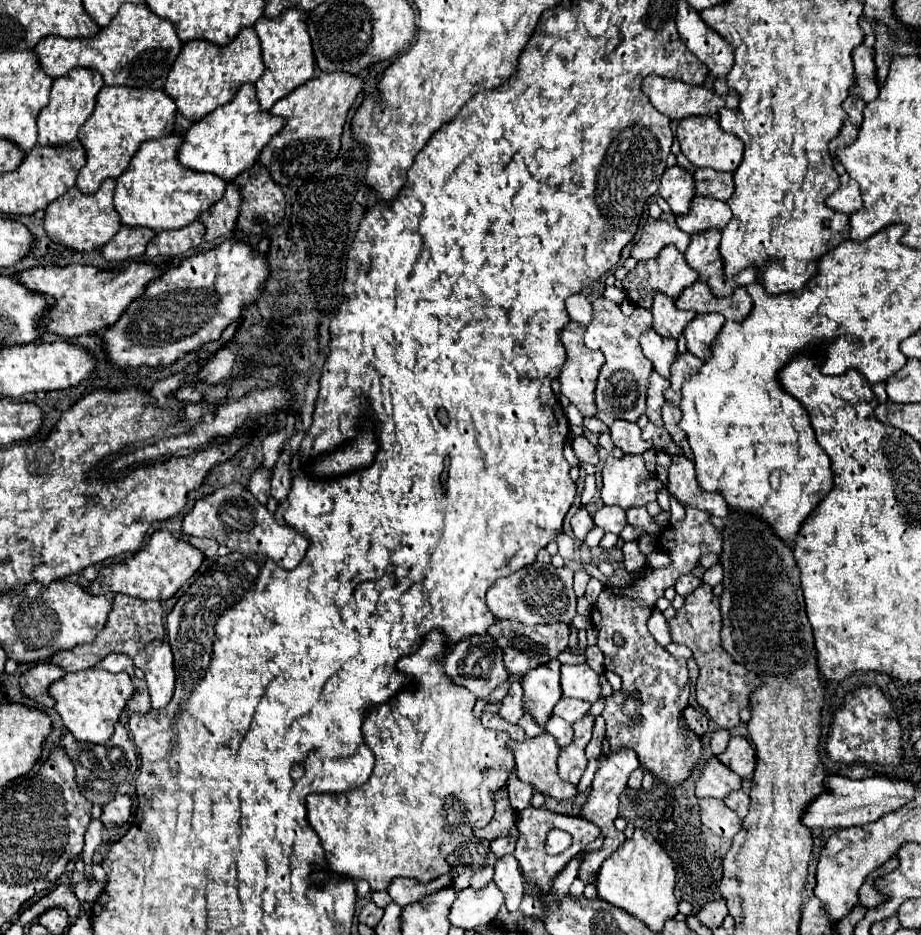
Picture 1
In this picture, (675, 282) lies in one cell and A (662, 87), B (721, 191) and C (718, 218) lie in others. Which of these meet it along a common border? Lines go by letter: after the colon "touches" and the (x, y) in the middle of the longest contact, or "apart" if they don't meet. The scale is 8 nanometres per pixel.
A: apart
B: apart
C: apart

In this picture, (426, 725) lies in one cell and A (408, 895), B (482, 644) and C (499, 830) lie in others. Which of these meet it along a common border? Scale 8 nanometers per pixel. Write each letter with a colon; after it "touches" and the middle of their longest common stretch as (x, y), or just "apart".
A: touches (418, 881)
B: touches (453, 682)
C: touches (493, 810)

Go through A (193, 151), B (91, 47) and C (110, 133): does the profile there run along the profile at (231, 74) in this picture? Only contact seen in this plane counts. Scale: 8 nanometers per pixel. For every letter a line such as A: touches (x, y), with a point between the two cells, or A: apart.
A: touches (224, 103)
B: touches (171, 66)
C: touches (170, 98)

